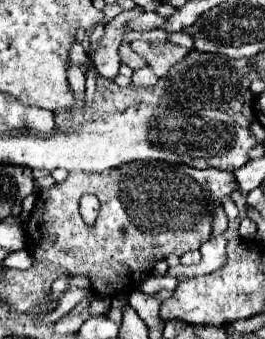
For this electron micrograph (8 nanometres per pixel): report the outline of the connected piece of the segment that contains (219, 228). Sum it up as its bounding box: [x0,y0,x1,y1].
[213,206,227,234]

